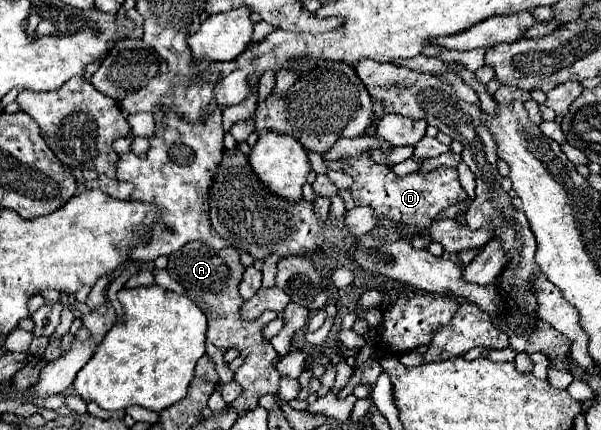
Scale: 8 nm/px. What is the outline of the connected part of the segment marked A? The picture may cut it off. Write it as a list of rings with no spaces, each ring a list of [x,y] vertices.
[[[188,242],[186,246],[182,246],[178,252],[174,252],[168,260],[168,272],[174,280],[178,280],[192,296],[196,296],[198,300],[202,300],[210,312],[208,314],[208,327],[206,332],[206,342],[218,346],[220,350],[224,348],[240,348],[242,356],[246,356],[242,368],[236,372],[234,380],[244,388],[242,398],[238,398],[236,402],[230,404],[232,410],[236,410],[238,414],[254,410],[258,406],[260,396],[264,394],[276,394],[278,392],[278,380],[280,374],[274,368],[274,362],[278,360],[276,350],[271,344],[262,340],[262,328],[276,319],[276,312],[266,311],[260,318],[256,318],[254,322],[246,322],[240,320],[238,316],[238,308],[242,306],[242,298],[238,294],[238,284],[242,280],[244,268],[238,260],[240,252],[234,248],[224,248],[224,250],[212,250],[210,246],[202,244],[202,242]]]

